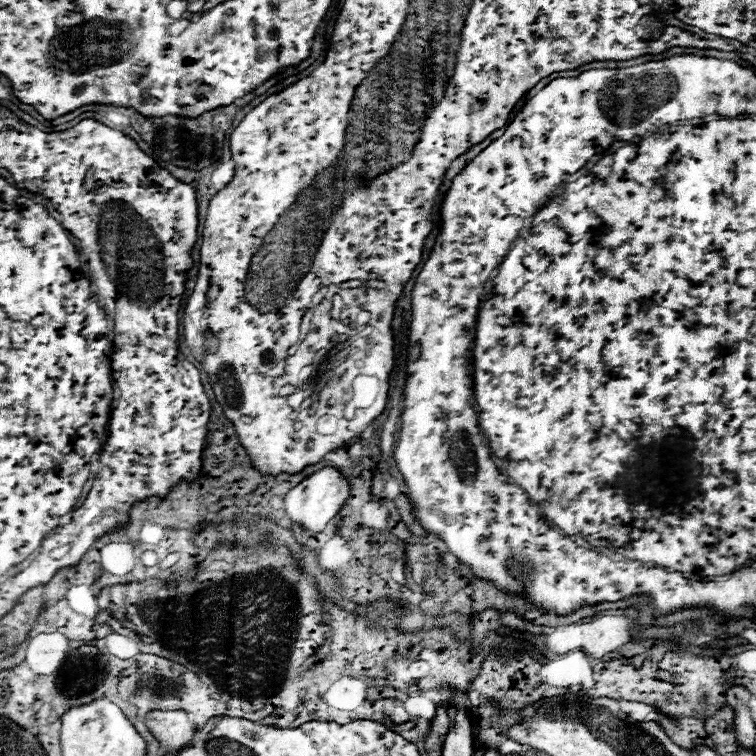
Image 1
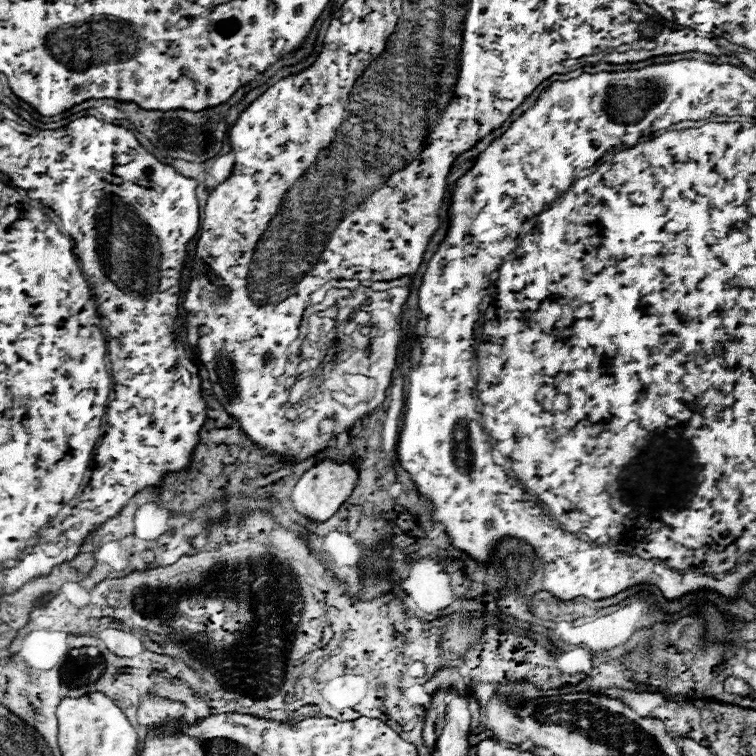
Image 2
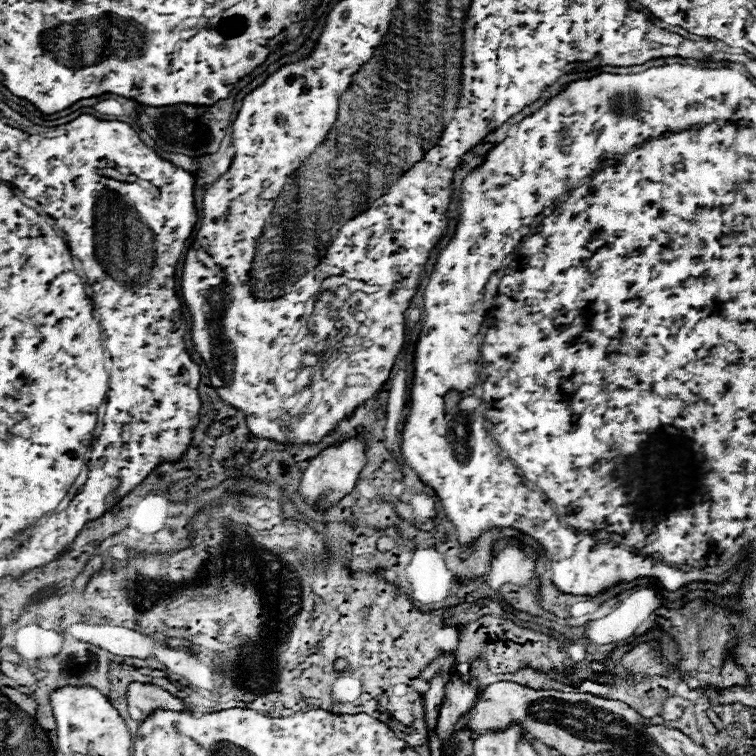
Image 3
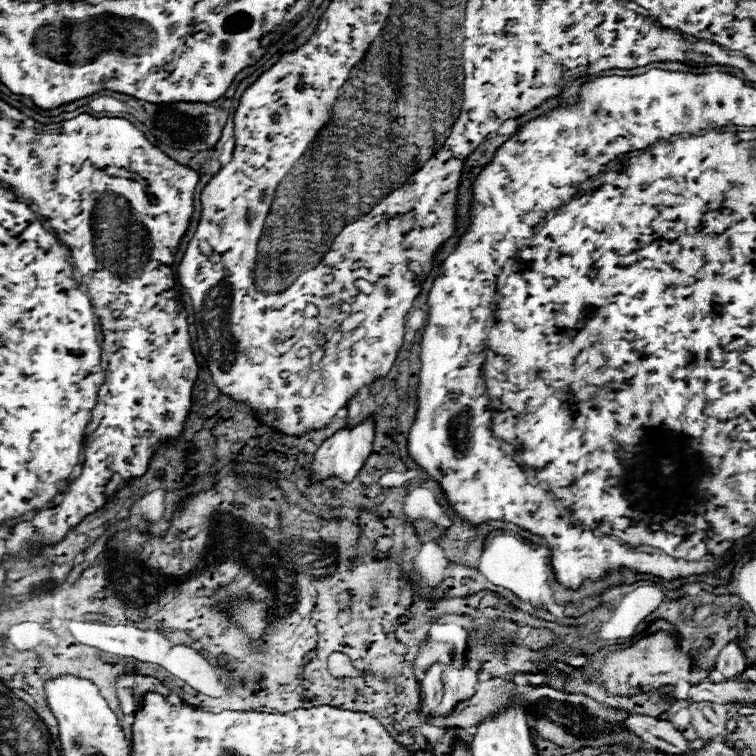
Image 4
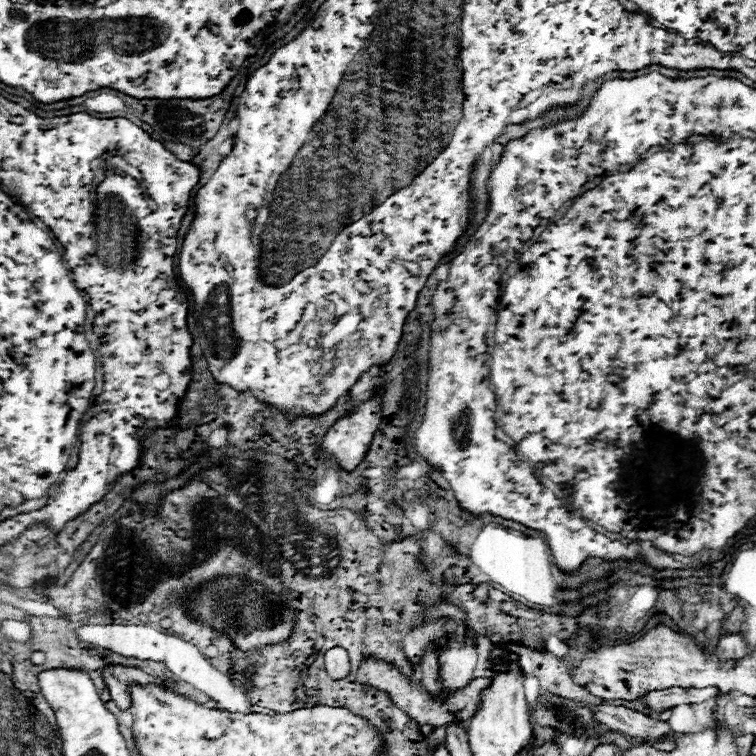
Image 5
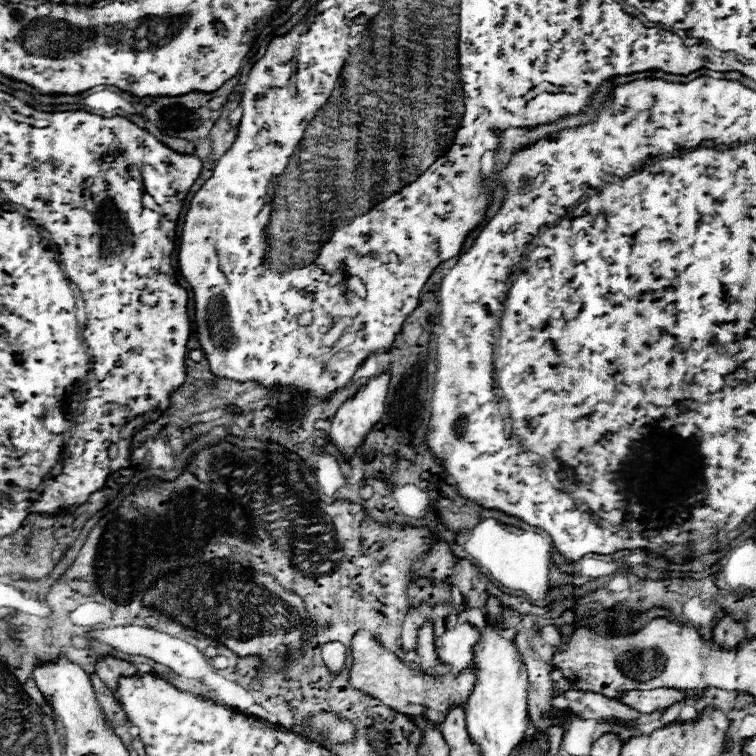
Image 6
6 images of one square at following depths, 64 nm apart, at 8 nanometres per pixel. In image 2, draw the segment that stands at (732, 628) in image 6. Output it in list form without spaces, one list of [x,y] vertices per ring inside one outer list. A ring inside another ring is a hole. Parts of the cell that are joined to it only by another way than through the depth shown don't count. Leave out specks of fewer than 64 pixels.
[[[726,678],[726,682],[724,682],[724,692],[726,694],[730,694],[730,696],[734,696],[734,698],[746,698],[752,690],[750,690],[750,686],[746,684],[746,682],[742,682],[742,680],[738,680],[738,678]]]

